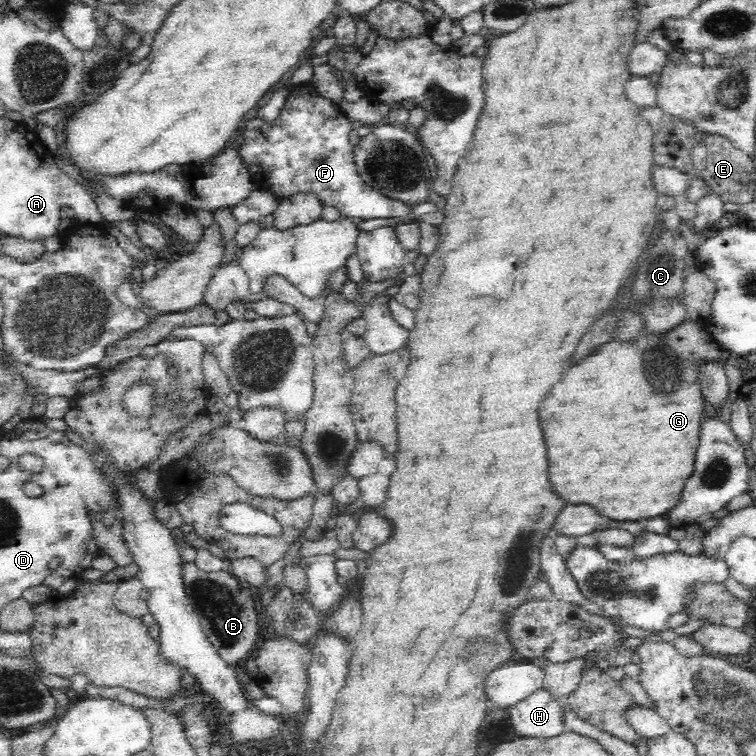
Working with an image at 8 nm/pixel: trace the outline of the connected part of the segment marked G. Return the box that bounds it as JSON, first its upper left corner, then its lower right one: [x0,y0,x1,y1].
[538,319,734,522]

